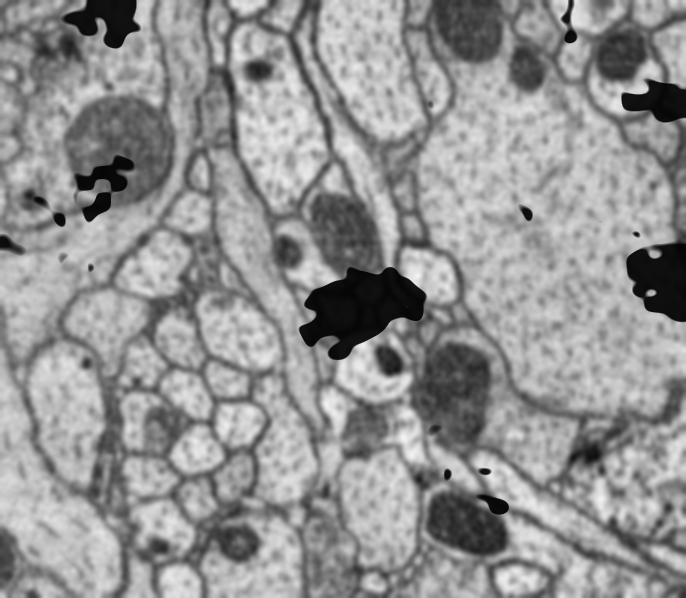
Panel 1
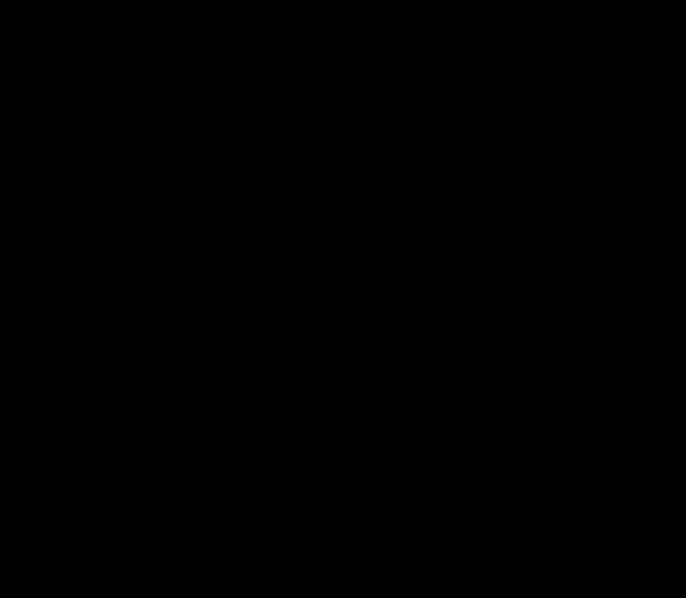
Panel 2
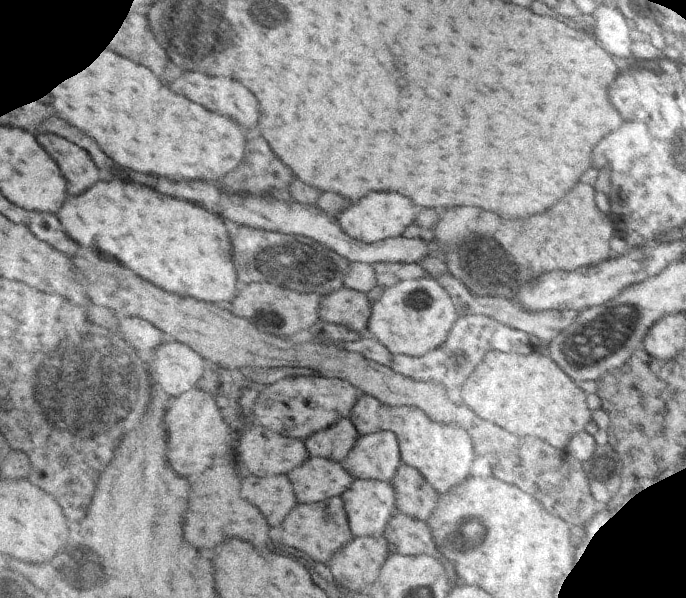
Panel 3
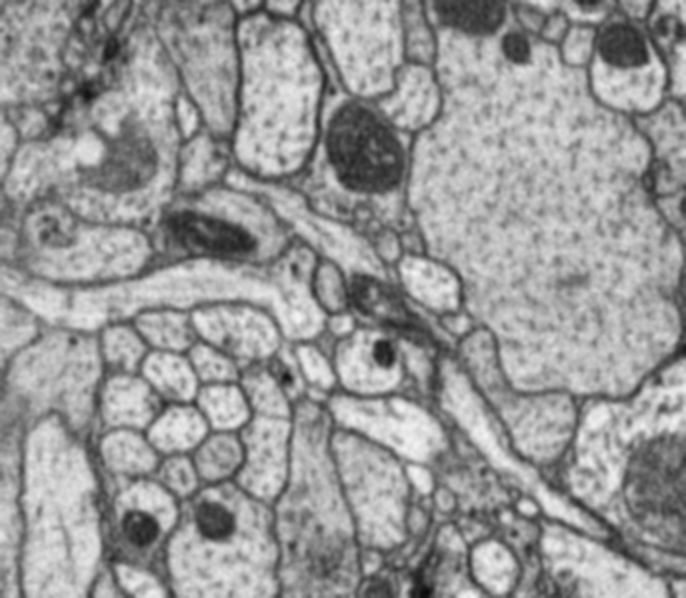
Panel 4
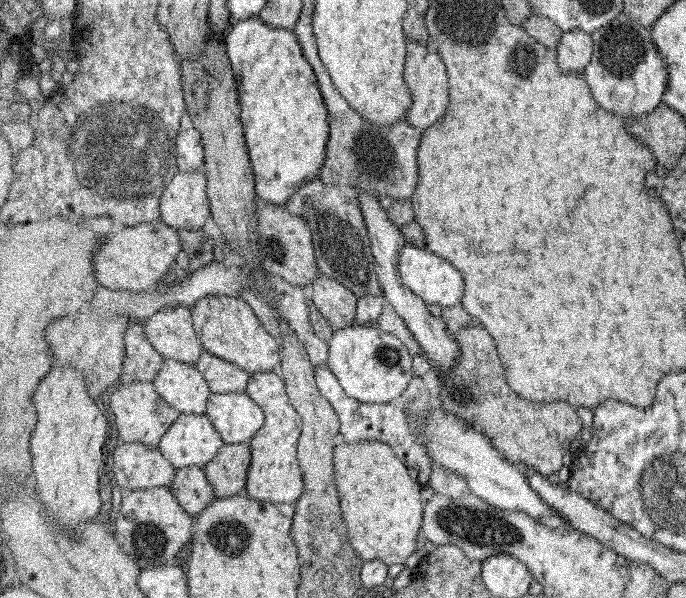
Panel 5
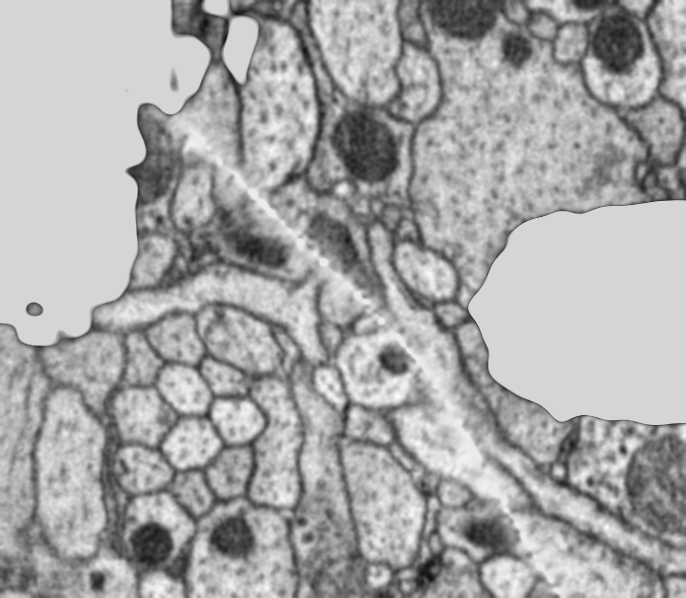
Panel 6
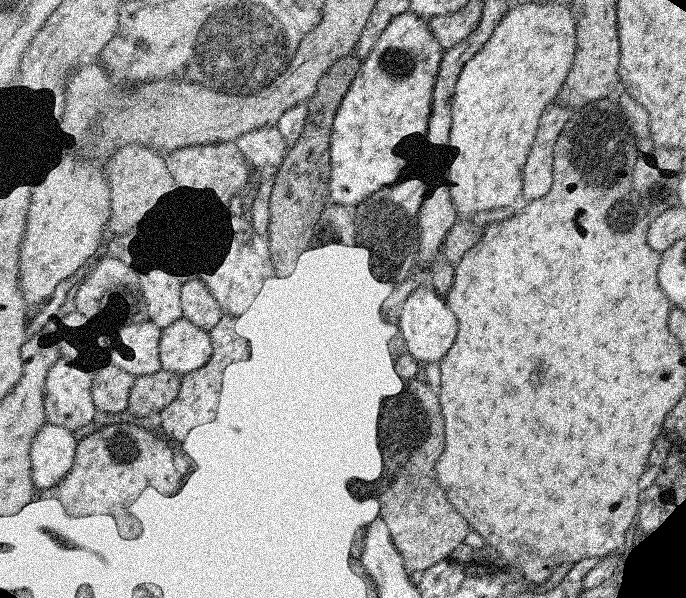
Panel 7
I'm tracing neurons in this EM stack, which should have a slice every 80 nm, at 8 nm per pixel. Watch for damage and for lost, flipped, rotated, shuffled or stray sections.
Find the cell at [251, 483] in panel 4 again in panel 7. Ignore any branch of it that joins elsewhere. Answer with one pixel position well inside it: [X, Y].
[207, 409]

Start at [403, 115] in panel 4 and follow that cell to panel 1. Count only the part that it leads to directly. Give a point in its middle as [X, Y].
[437, 88]

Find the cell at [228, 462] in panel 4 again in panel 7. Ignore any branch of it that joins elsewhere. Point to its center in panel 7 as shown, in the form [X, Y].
[157, 392]

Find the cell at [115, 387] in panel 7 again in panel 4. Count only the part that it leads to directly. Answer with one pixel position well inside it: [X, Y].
[179, 474]

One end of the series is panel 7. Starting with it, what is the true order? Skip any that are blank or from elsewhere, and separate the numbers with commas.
7, 1, 3, 5, 6, 4

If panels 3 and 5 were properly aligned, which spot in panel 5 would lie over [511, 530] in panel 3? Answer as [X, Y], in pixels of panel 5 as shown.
[263, 573]

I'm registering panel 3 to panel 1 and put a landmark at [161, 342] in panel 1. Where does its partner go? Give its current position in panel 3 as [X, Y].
[266, 469]

